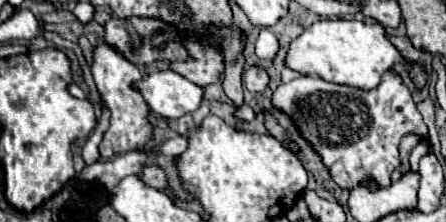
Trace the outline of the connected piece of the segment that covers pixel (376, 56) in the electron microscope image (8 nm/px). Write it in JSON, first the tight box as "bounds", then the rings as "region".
{"bounds":[286,20,426,90],"region":[[[318,20],[304,34],[300,34],[288,50],[286,64],[292,70],[298,70],[308,76],[320,76],[334,84],[344,84],[360,90],[372,90],[380,84],[380,78],[386,70],[392,70],[396,64],[408,66],[408,76],[416,84],[416,90],[422,90],[426,84],[426,72],[422,62],[408,62],[390,44],[386,38],[384,26],[364,24],[358,20]]]}

